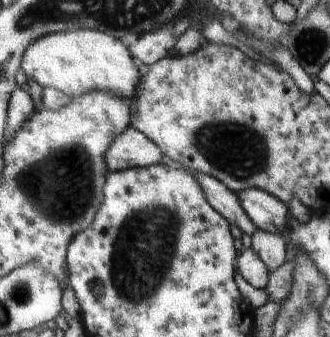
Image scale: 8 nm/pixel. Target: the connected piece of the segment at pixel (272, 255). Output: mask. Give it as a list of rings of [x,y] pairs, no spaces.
[[[258,229],[251,237],[252,251],[257,252],[263,260],[266,267],[269,267],[269,273],[273,274],[279,267],[286,262],[286,241],[280,235],[272,235],[267,231]]]

